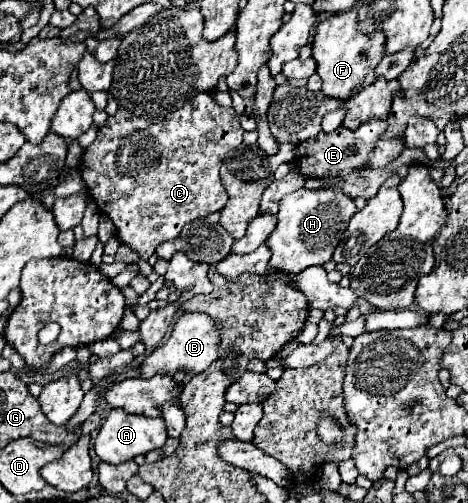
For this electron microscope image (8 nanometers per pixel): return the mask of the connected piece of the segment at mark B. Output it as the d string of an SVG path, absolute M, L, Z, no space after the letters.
M186 312L182 314L172 330L172 336L166 340L164 346L158 346L152 354L148 354L140 366L142 378L152 378L156 374L176 374L178 370L184 370L186 374L200 374L204 372L216 358L218 358L218 346L220 346L220 324L214 322L210 316L200 312Z

